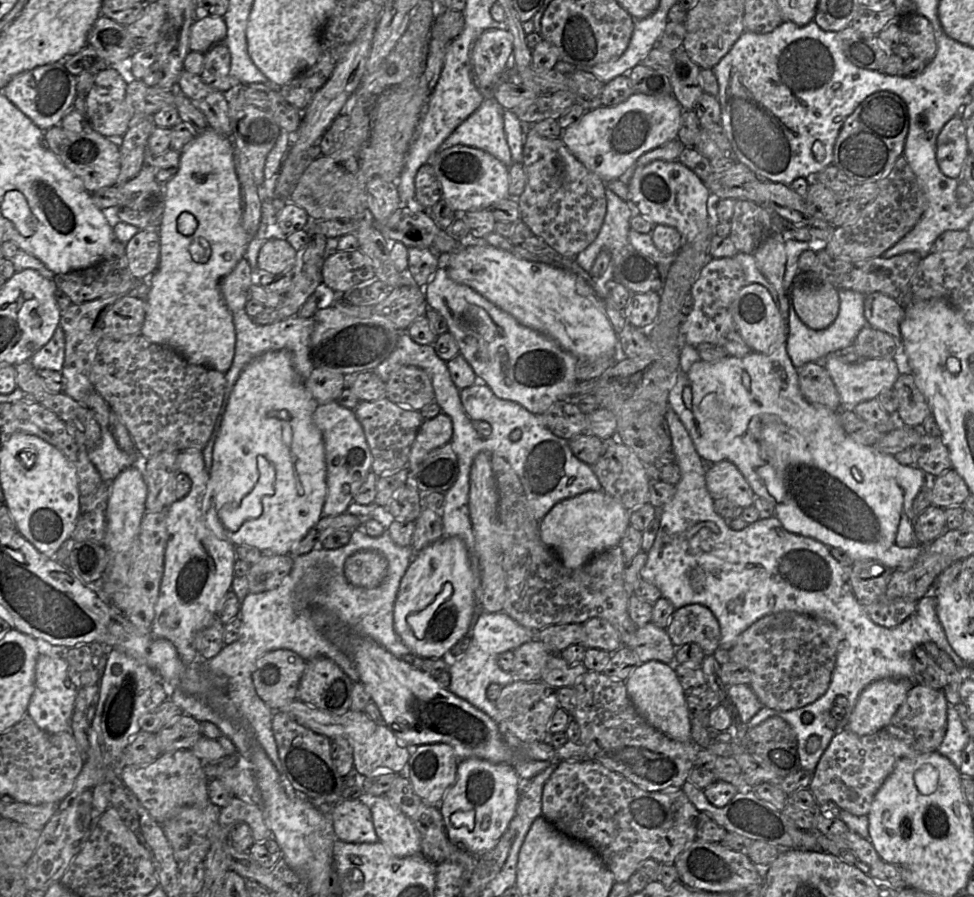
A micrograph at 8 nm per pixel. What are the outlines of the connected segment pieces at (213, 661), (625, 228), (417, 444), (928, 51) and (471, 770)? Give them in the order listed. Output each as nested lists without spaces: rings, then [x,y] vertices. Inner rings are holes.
[[[351,502],[345,513],[360,517],[363,524],[373,518],[381,523],[384,532],[381,536],[371,537],[355,529],[351,531],[350,540],[345,546],[336,549],[313,549],[306,554],[293,557],[290,573],[276,588],[261,593],[248,593],[241,602],[241,626],[237,640],[225,645],[213,658],[200,659],[197,664],[196,667],[211,679],[214,689],[206,695],[193,695],[179,687],[170,688],[170,699],[184,714],[192,716],[198,722],[209,721],[217,725],[222,734],[233,742],[243,762],[248,765],[253,747],[259,745],[283,775],[272,732],[274,711],[257,695],[252,681],[255,664],[263,654],[277,649],[288,649],[306,661],[316,657],[327,657],[336,662],[353,683],[359,682],[359,674],[350,649],[331,640],[317,627],[314,622],[315,611],[326,612],[351,634],[372,639],[415,668],[420,669],[422,666],[424,658],[411,653],[394,629],[394,604],[400,581],[415,556],[412,545],[399,546],[393,542],[388,529],[394,517],[386,507],[379,506],[375,502],[368,505]],[[368,549],[381,552],[388,562],[385,577],[373,589],[353,586],[344,576],[345,560],[358,551]],[[310,603],[315,604],[316,607],[310,607]]]
[[[607,187],[605,198],[606,213],[599,234],[586,249],[575,256],[575,261],[589,273],[598,254],[607,250],[611,254],[611,261],[605,273],[600,277],[611,280],[614,266],[630,248],[628,240],[630,219],[634,214],[640,213],[634,204],[622,200]]]
[[[445,413],[424,420],[411,446],[407,464],[409,472],[415,470],[430,451],[451,442],[452,435],[452,420]]]
[[[917,12],[907,13],[896,20],[900,30],[900,40],[907,45],[911,55],[926,63],[934,57],[937,46],[933,26]]]
[[[480,758],[459,761],[457,779],[439,804],[450,842],[476,856],[495,848],[515,816],[520,793],[521,780],[513,765]]]

